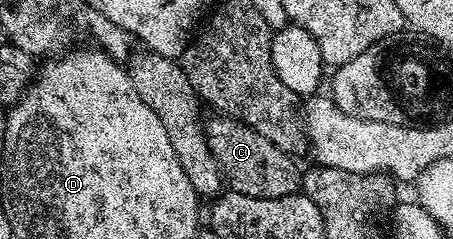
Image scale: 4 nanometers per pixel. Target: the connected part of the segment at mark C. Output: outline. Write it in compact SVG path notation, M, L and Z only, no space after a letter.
M215 114L205 124L209 150L217 158L217 166L223 172L230 191L249 194L253 198L285 198L294 196L301 188L301 168L295 165L296 157L279 149L257 131L247 128L239 120Z

